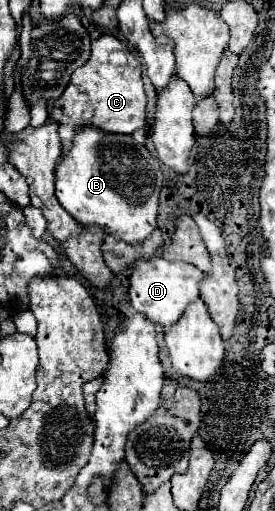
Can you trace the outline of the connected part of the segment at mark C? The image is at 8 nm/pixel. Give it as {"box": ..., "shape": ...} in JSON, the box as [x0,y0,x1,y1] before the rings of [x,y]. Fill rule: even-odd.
{"box":[48,36,146,156],"shape":[[[100,36],[92,42],[90,58],[74,70],[60,98],[48,108],[48,122],[60,124],[60,140],[64,156],[72,148],[74,134],[80,128],[98,128],[110,134],[132,134],[146,124],[146,94],[142,86],[140,60],[118,38]]]}

